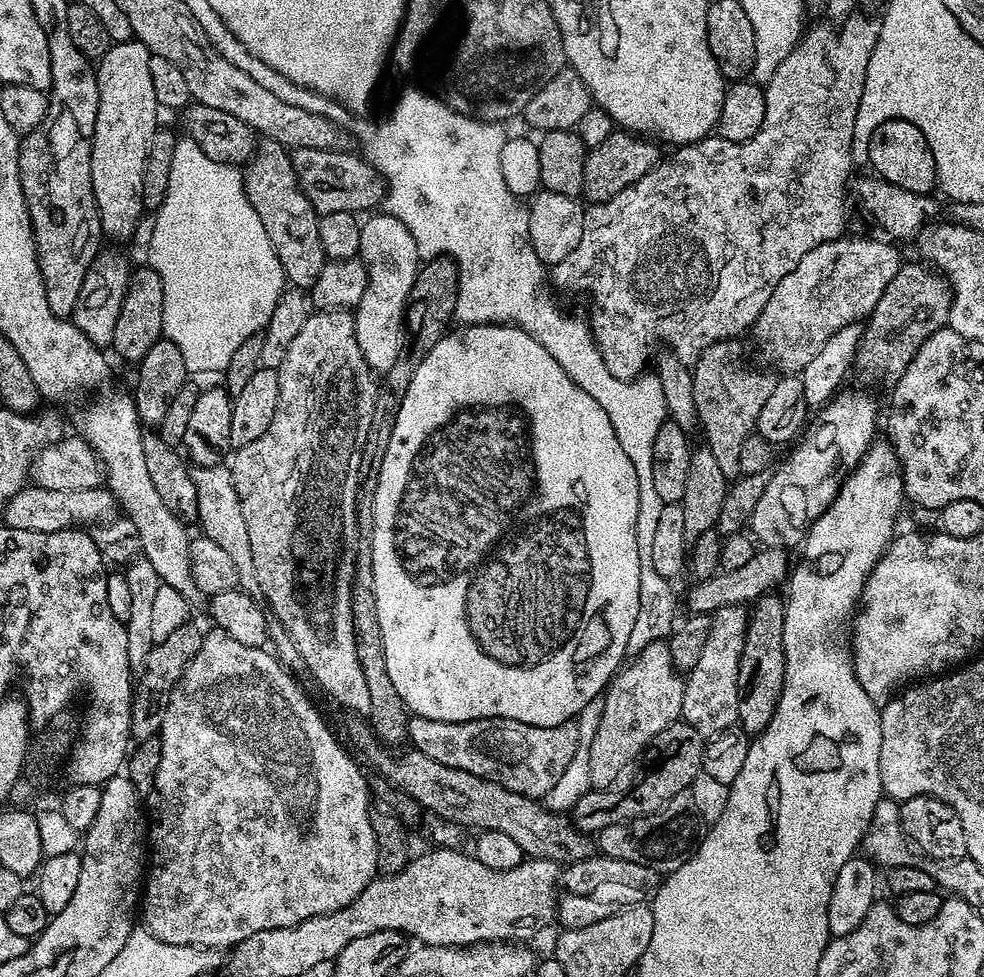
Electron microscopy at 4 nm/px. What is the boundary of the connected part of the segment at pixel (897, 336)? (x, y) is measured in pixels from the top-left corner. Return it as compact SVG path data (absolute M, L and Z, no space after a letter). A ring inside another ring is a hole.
M924 262L901 263L890 286L882 290L878 306L862 328L860 349L856 352L855 371L866 379L891 386L903 374L926 338L948 323L952 305L952 288L937 269ZM868 324L868 325L867 325Z

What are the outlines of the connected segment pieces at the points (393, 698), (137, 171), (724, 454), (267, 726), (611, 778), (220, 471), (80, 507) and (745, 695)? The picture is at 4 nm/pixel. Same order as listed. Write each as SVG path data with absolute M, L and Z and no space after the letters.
M448 256L425 259L414 278L414 286L410 286L408 306L404 309L404 326L410 333L406 347L398 362L394 362L394 366L383 373L374 402L374 414L370 417L370 430L366 434L366 446L362 446L360 491L356 494L356 528L364 536L356 540L356 573L352 576L350 607L354 618L354 644L358 646L358 666L362 666L362 674L366 677L366 687L370 693L370 710L366 723L377 740L385 746L400 746L403 745L400 743L408 740L410 713L404 707L398 690L394 690L394 682L390 682L390 670L386 670L386 654L382 646L382 626L378 626L372 577L372 499L376 493L376 479L382 466L382 458L386 454L386 446L390 446L390 434L394 434L394 422L398 422L398 410L410 386L410 378L414 378L414 370L418 370L422 358L426 358L426 354L430 354L430 350L434 350L437 342L449 331L448 323L453 323L457 298L456 263Z
M133 38L121 44L113 44L95 65L98 82L98 118L94 122L90 174L94 182L94 198L98 202L102 230L104 236L112 239L109 240L112 242L130 239L140 224L140 215L145 215L146 212L142 198L142 170L146 162L148 143L158 127L158 105L154 98L154 85L150 79L151 57L152 53L148 47L141 40Z
M733 338L710 346L696 359L691 369L699 431L704 432L703 443L710 454L714 454L722 474L730 482L741 477L738 457L742 454L742 442L756 432L758 414L770 398L777 381L771 371L755 372L744 361L744 348L740 342Z
M219 630L209 631L205 635L202 646L198 650L198 654L194 654L192 661L186 666L186 670L182 674L182 678L176 682L172 688L172 693L168 699L168 705L164 708L164 717L162 718L162 726L158 733L160 737L160 745L162 746L161 761L158 762L158 774L156 775L156 786L154 796L160 799L160 804L156 804L146 816L146 844L150 849L150 863L146 868L146 879L142 884L142 924L148 931L159 938L162 942L170 942L178 946L194 946L195 948L218 948L221 950L231 949L238 942L242 942L250 934L254 934L258 930L274 930L275 928L285 928L286 926L294 926L303 920L309 920L315 916L325 916L334 910L342 910L346 906L350 906L350 902L354 902L354 898L358 898L358 894L362 894L362 890L366 890L366 886L377 875L375 862L375 836L373 827L370 826L370 780L366 775L360 773L361 765L348 757L349 749L336 741L334 733L328 729L326 721L320 717L320 712L314 705L308 701L308 696L295 684L293 675L276 659L275 655L267 647L255 648L254 646L242 646L242 642L234 642L234 638L230 638L224 632Z
M667 643L651 644L631 657L613 676L602 693L604 705L598 730L590 746L590 782L592 788L608 788L642 753L666 726L682 716L685 677L677 672Z
M227 463L206 466L205 468L196 466L191 469L190 479L196 494L195 519L197 521L200 520L199 531L206 538L210 538L210 542L215 542L234 561L234 566L238 566L239 587L246 592L259 593L258 578L254 574L254 562L250 554L250 534L246 530L246 517L242 515L242 502L238 502L238 490L234 490L234 478L232 477L231 467Z
M26 486L18 494L14 494L3 505L4 520L7 527L14 530L38 530L39 532L57 532L63 528L75 528L77 526L95 525L97 522L104 522L117 511L118 503L107 487L99 486L92 489L74 490L63 492L62 490L48 490L37 486Z
M776 594L759 596L748 612L746 638L742 642L742 658L738 662L738 724L745 732L755 734L766 730L774 716L776 703L784 685L784 600Z

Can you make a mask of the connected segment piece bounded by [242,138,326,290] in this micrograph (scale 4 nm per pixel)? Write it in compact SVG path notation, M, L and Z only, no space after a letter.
M261 139L256 152L249 163L243 165L244 193L250 198L250 206L254 206L254 214L262 218L262 227L266 230L266 238L270 238L270 246L274 246L274 254L278 254L278 262L282 262L285 281L289 285L305 290L311 289L318 278L326 259L322 250L322 238L318 238L318 222L320 216L314 210L310 198L298 186L289 149L277 140Z

